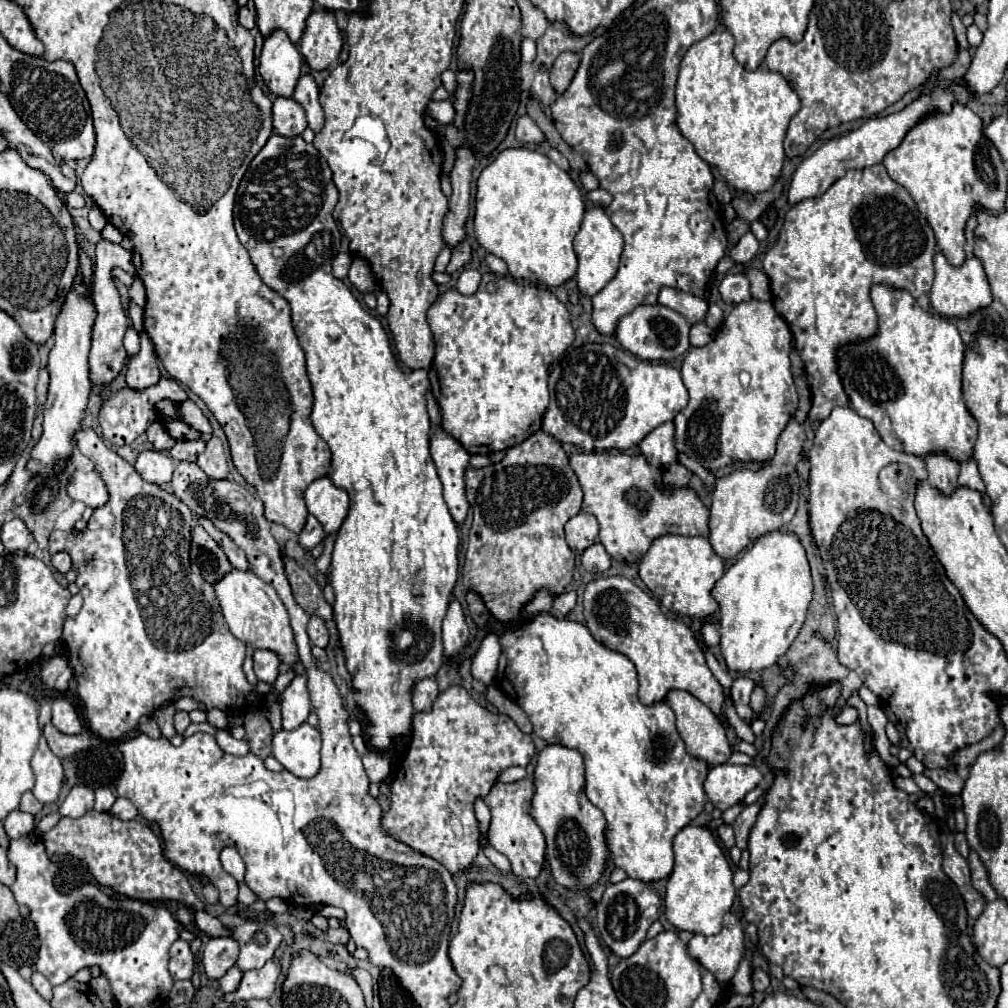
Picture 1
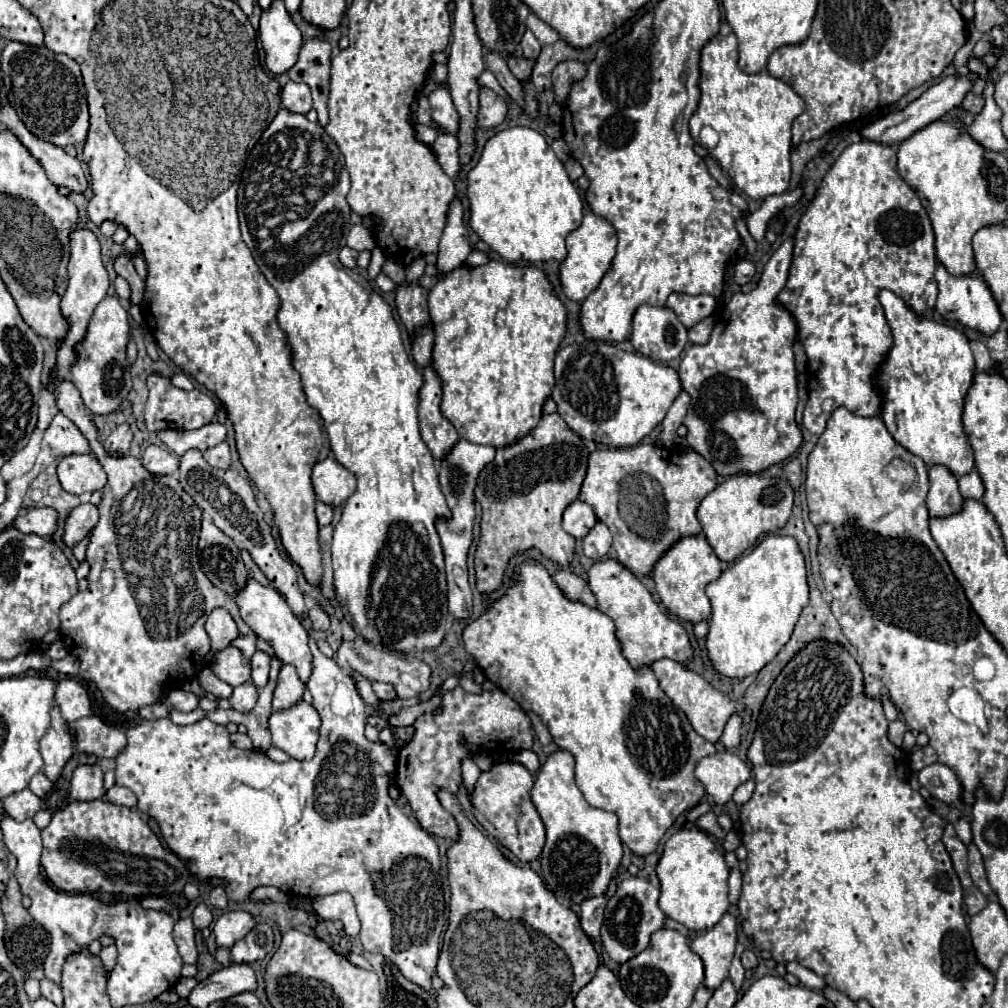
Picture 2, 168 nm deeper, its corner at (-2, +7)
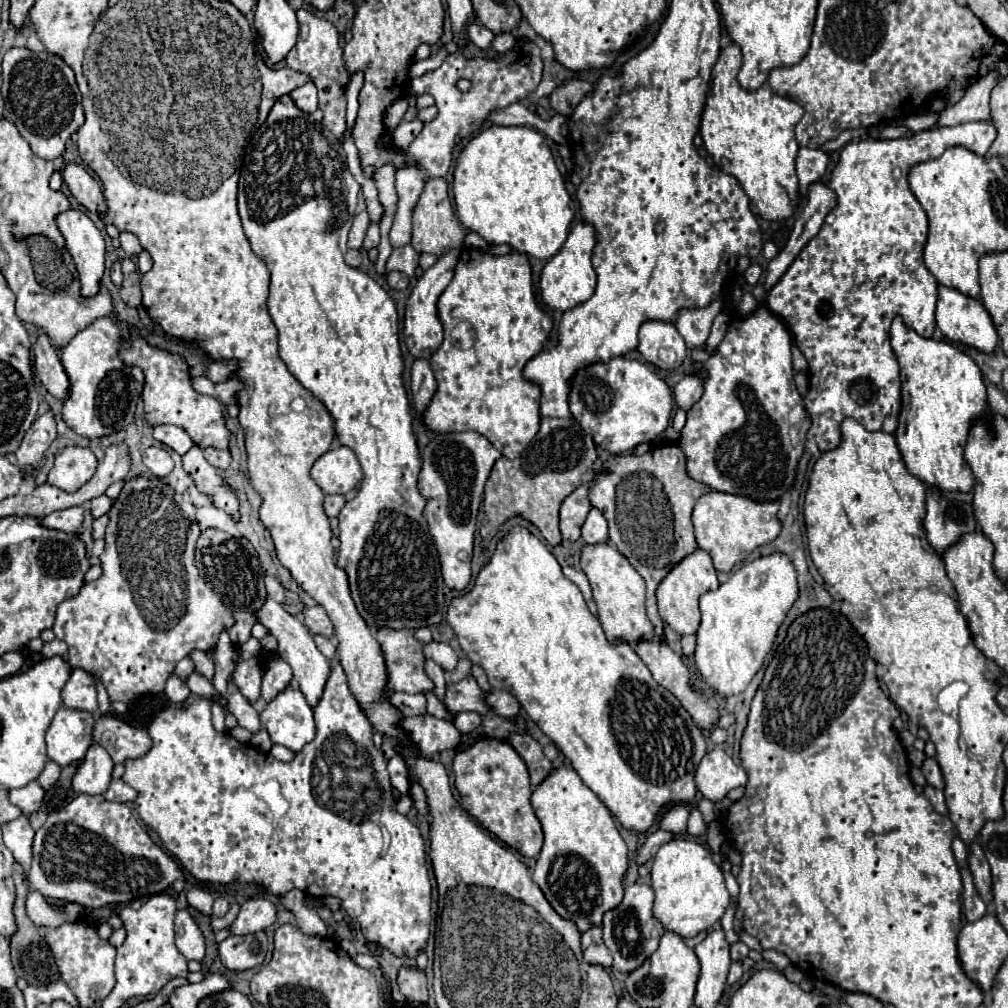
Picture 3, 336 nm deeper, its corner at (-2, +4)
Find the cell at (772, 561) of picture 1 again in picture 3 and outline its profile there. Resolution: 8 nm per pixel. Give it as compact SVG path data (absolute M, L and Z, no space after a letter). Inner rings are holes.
M774 552L768 556L760 556L752 562L746 562L736 572L732 572L728 582L720 584L720 588L708 590L700 596L702 622L696 632L698 642L696 642L694 660L696 660L700 674L704 676L704 680L718 694L732 696L732 694L740 694L746 690L746 686L750 684L754 674L764 664L764 658L772 650L778 630L784 624L784 618L796 600L798 600L798 574L796 574L796 568L792 566L790 558L782 552Z

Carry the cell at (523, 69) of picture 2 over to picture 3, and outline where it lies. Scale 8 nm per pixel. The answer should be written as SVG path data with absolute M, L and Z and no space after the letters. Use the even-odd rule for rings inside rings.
M500 34L492 42L492 48L496 52L510 52L510 50L514 50L514 46L516 46L516 38L512 34Z

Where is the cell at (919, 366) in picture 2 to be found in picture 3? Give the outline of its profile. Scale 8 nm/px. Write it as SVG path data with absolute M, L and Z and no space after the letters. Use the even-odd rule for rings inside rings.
M896 316L892 322L890 340L892 340L892 350L900 362L900 376L902 376L902 408L894 436L908 472L920 478L924 484L938 486L940 490L970 492L974 486L974 474L962 456L966 436L974 420L990 418L990 408L986 402L986 390L980 368L956 344L948 340L924 338L916 330L908 328L900 316Z

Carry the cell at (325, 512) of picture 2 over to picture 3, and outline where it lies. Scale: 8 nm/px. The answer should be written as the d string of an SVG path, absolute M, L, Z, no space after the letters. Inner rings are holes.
M336 494L336 496L324 496L324 512L326 512L326 516L328 518L336 518L338 516L338 512L342 510L342 506L344 506L344 496L340 496L340 494Z

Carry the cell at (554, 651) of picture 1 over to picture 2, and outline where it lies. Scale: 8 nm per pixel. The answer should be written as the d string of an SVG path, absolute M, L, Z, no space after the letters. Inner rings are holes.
M526 559L522 561L520 565L516 565L516 577L514 577L514 583L506 589L506 593L496 599L478 619L470 621L464 631L462 631L462 639L464 639L464 647L468 651L468 655L472 655L472 659L476 661L476 665L484 671L486 679L490 679L494 685L498 685L504 693L508 693L512 699L518 701L518 705L526 711L532 711L540 717L540 721L548 727L554 743L572 753L574 761L576 761L576 785L580 787L580 791L584 793L586 801L594 807L600 807L604 811L610 811L618 817L618 831L620 831L620 839L640 857L656 851L658 847L658 841L660 837L664 835L664 831L668 827L672 827L674 819L696 807L700 803L700 799L704 797L704 785L694 777L694 769L696 769L696 763L712 753L716 753L716 747L706 741L704 737L700 737L692 725L688 723L684 711L680 711L680 707L676 707L668 695L664 695L664 691L660 689L658 685L658 679L654 677L654 671L648 667L648 665L642 665L638 669L634 669L622 655L622 649L620 649L620 643L616 639L616 633L614 633L614 623L608 615L604 615L602 611L598 609L592 609L584 603L578 603L578 601L572 601L564 595L564 591L556 585L556 581L552 579L552 575L548 573L548 569L534 561L534 559Z

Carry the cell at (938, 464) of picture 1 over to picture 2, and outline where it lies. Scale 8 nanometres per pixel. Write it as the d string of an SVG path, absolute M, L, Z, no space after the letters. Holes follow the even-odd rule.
M934 465L928 469L930 475L930 491L926 497L926 505L930 517L948 517L962 509L962 495L958 491L958 479L942 465Z

